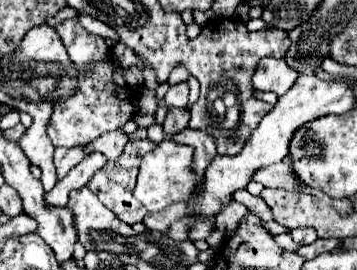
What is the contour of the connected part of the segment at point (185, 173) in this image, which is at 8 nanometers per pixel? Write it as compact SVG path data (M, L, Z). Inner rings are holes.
M173 139L161 141L141 161L139 175L137 175L137 185L133 189L135 199L141 201L147 207L147 211L151 211L151 213L163 211L171 203L179 203L179 201L187 203L189 193L191 193L191 189L195 187L195 181L197 181L191 175L191 157L193 157L193 149L189 145L175 143Z

